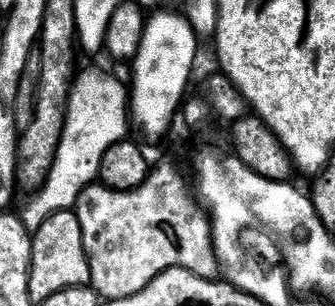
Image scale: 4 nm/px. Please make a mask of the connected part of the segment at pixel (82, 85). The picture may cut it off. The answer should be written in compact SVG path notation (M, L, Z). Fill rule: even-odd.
M85 70L76 75L69 93L69 105L65 109L64 134L60 138L60 144L56 150L56 158L53 160L53 168L42 183L43 190L28 204L25 211L20 211L19 217L25 223L26 230L34 234L49 216L57 211L72 209L86 186L90 185L99 175L102 166L102 158L107 148L122 141L128 134L129 125L129 96L127 88L117 80L97 71Z

